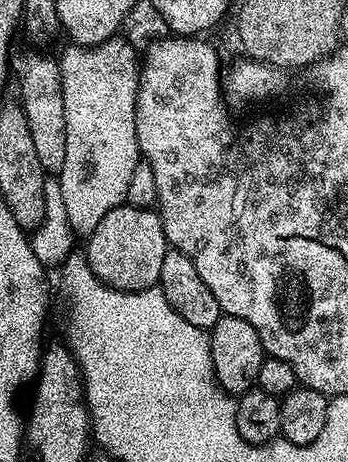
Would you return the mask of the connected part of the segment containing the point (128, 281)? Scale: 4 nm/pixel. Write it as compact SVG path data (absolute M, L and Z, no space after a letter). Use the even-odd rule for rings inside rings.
M127 203L108 210L85 244L84 251L92 266L92 274L121 292L139 292L155 287L168 247L164 226L157 211L154 208L137 208Z

